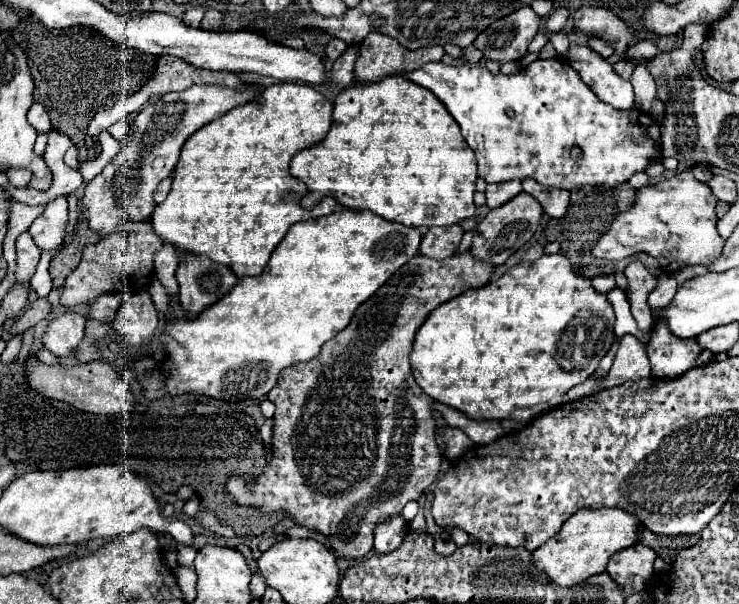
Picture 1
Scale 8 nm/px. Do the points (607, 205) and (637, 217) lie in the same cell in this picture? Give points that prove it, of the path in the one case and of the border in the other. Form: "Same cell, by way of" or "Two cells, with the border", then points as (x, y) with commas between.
Two cells, with the border (597, 244), (597, 241), (609, 231), (615, 217), (619, 213), (626, 213), (631, 210), (631, 207), (635, 204), (637, 190)

